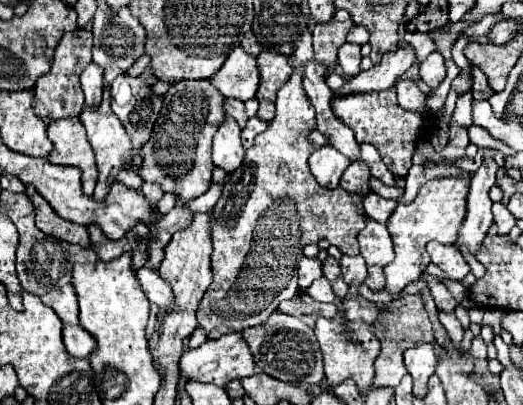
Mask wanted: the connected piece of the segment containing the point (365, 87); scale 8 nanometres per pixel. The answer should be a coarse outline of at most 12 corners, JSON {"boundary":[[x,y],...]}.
{"boundary":[[411,45],[385,53],[381,63],[347,81],[337,95],[381,91],[411,69]]}

